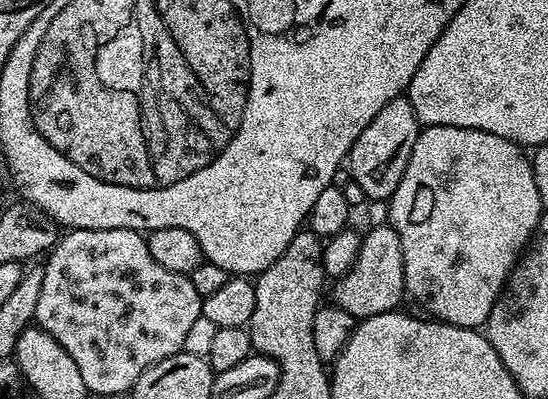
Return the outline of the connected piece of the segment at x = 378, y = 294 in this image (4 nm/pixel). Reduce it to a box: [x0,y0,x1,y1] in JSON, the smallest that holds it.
[332,225,407,321]

